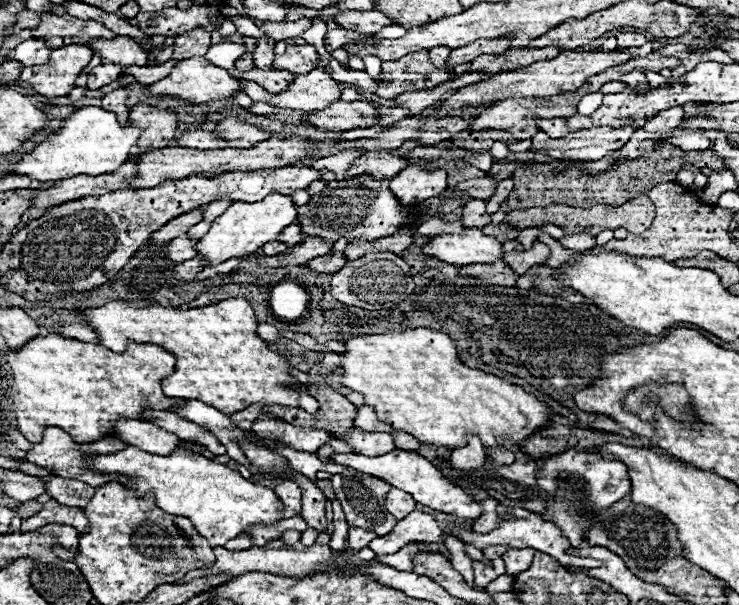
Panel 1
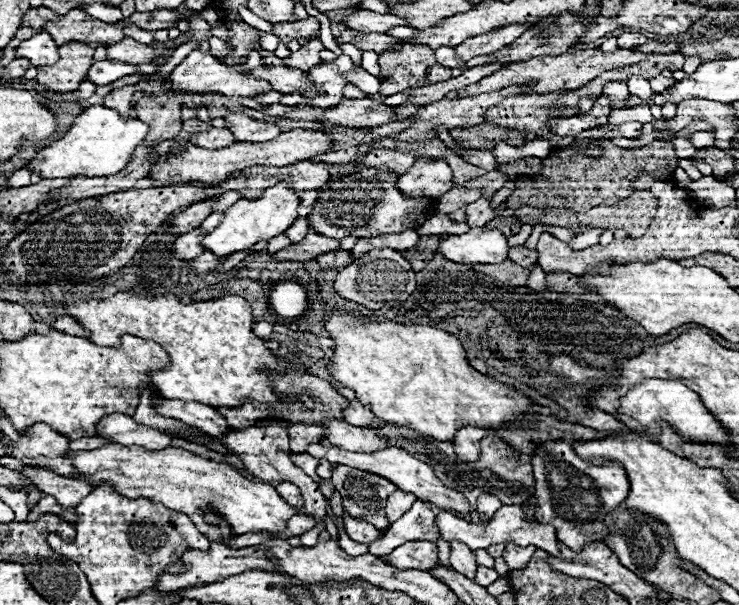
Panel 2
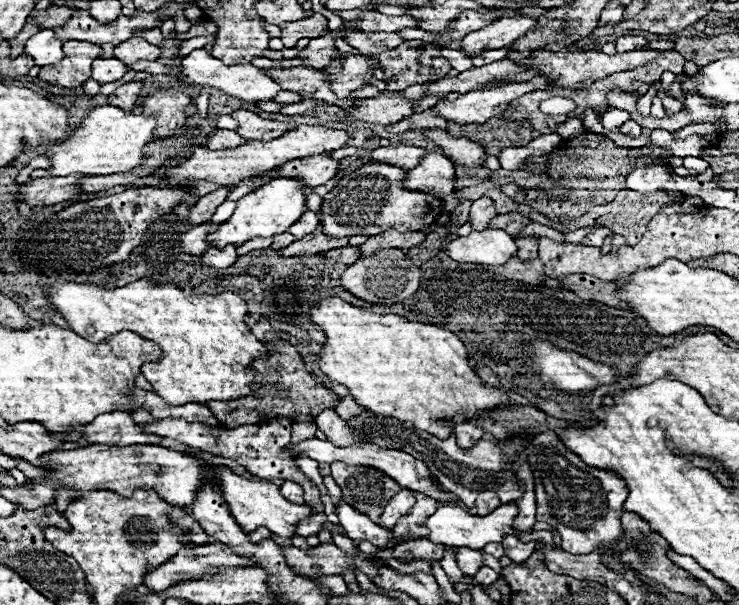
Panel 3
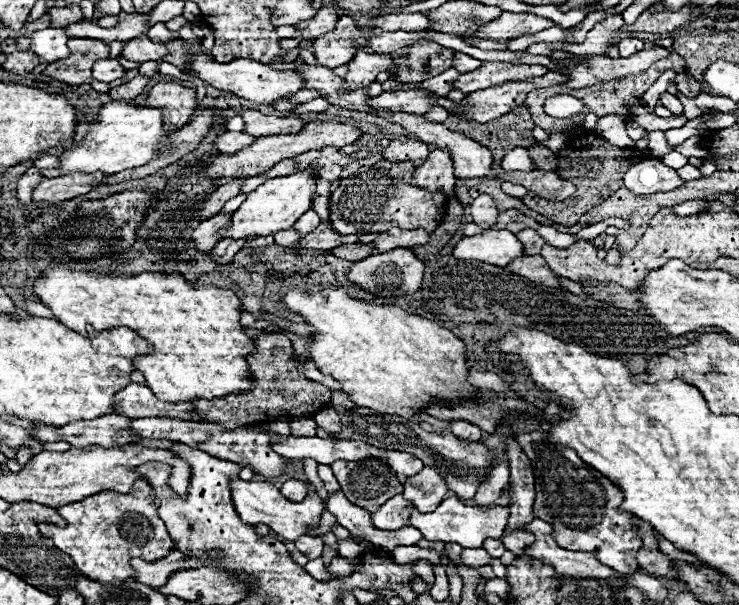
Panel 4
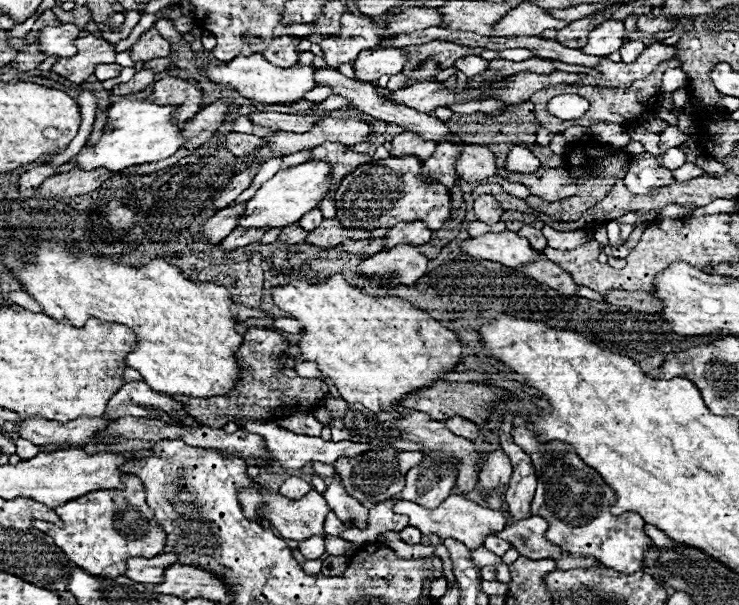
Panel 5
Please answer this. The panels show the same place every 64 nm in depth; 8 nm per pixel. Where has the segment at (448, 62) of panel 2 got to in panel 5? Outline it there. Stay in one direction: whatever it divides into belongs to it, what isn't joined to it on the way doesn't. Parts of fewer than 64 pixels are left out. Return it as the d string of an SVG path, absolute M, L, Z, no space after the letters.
M464 56L464 58L458 58L454 62L454 66L458 70L462 70L466 76L474 76L474 74L480 74L488 68L488 62L482 60L480 56Z

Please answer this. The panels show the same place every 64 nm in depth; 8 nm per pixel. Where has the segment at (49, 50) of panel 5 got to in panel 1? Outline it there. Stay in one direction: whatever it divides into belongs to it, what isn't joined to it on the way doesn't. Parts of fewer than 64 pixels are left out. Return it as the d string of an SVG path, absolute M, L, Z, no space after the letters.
M24 40L22 44L18 44L16 48L12 48L6 54L6 60L16 60L22 66L36 66L36 64L46 64L50 58L50 48L46 48L44 40Z

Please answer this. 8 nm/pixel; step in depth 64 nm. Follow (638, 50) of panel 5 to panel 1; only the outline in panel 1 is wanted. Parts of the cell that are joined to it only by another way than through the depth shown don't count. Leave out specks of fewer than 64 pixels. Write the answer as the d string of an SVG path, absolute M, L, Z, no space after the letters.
M620 32L620 34L616 34L616 38L618 38L618 46L620 46L620 48L642 46L642 44L648 42L642 34L634 34L634 32Z

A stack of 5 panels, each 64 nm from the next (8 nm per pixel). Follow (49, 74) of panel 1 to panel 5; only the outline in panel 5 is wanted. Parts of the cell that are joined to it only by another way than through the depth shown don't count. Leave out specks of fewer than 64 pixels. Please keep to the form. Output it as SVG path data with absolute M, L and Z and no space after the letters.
M80 36L74 40L78 46L78 54L72 58L60 58L50 70L74 84L86 82L94 66L104 62L110 64L114 60L114 46L102 38L96 36Z

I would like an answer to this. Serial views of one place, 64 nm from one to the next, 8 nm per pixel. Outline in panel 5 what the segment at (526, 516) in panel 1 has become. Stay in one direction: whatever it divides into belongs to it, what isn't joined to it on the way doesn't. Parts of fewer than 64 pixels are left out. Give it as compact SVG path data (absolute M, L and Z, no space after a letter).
M450 494L438 508L434 510L426 510L414 502L408 502L408 500L398 500L394 504L396 512L398 514L404 514L410 518L410 524L414 528L420 528L422 534L436 534L440 536L442 540L446 538L454 538L454 540L460 540L466 548L480 548L484 544L484 538L490 536L490 534L496 534L496 532L502 532L504 530L504 514L500 510L490 510L486 506L480 506L476 502L470 502L466 500L466 496L462 494Z

